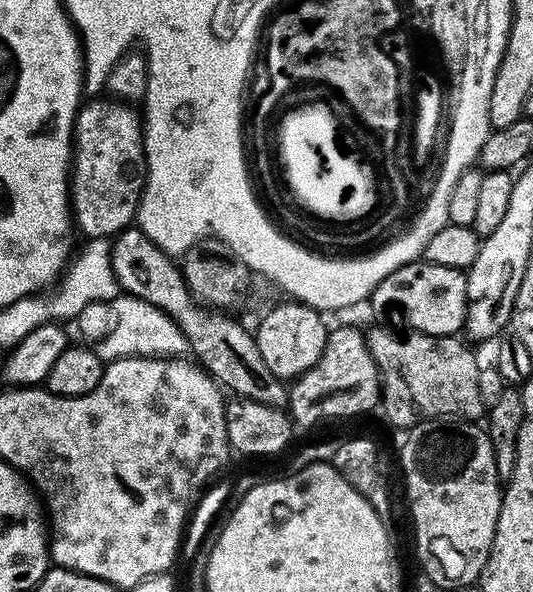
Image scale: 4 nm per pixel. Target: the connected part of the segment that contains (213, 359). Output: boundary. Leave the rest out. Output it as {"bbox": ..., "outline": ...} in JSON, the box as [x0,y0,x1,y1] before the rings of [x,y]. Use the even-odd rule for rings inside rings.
{"bbox":[110,226,289,409],"outline":[[[131,226],[125,228],[123,232],[119,232],[110,240],[110,249],[112,250],[112,270],[116,274],[119,289],[125,295],[135,296],[138,300],[148,302],[159,308],[164,314],[172,317],[174,325],[184,334],[189,355],[201,367],[205,368],[210,373],[210,377],[218,381],[223,389],[234,392],[232,394],[241,399],[260,402],[261,405],[268,405],[273,408],[285,409],[289,405],[287,385],[276,378],[272,374],[272,370],[268,370],[268,365],[260,355],[260,346],[256,346],[254,341],[254,332],[251,329],[246,329],[240,321],[233,320],[230,317],[233,315],[212,308],[203,308],[188,290],[186,279],[182,277],[181,267],[175,262],[175,259],[164,250],[160,250],[156,246],[156,242],[152,242],[143,234],[141,228]]]}

